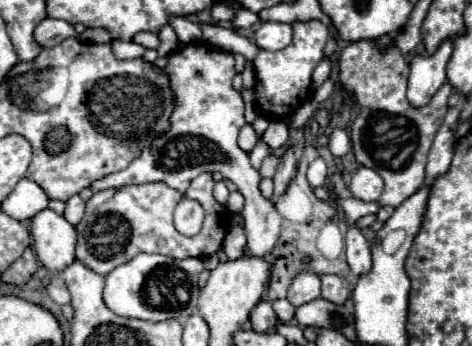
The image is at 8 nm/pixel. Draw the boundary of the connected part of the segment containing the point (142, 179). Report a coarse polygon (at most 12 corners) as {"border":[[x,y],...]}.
{"border":[[181,46],[163,68],[169,136],[91,190],[221,172],[245,198],[247,250],[269,256],[281,216],[237,146],[231,52]]}

